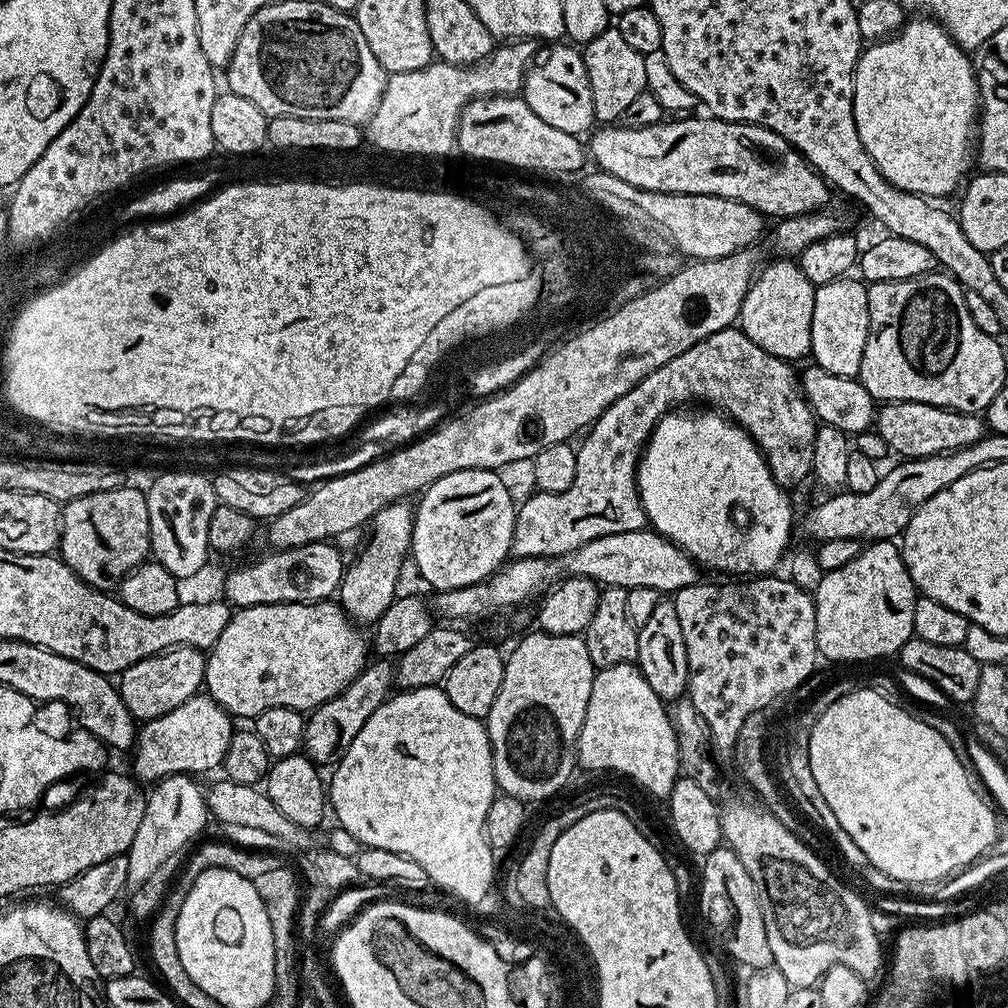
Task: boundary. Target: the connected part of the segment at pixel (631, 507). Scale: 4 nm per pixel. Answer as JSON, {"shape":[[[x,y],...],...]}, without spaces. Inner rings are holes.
{"shape":[[[739,327],[723,328],[700,340],[690,350],[678,354],[678,358],[670,358],[658,370],[646,374],[638,386],[634,386],[622,398],[618,398],[587,429],[585,438],[576,448],[578,470],[574,474],[574,482],[570,490],[562,490],[562,494],[550,494],[539,490],[516,510],[516,525],[512,535],[511,555],[522,556],[565,556],[586,542],[594,542],[594,538],[602,538],[606,534],[626,534],[644,528],[646,517],[640,495],[636,489],[636,468],[640,464],[640,456],[648,437],[656,428],[656,424],[665,414],[677,406],[684,406],[691,396],[700,400],[709,400],[709,405],[719,406],[735,423],[739,424],[751,436],[752,441],[760,448],[764,461],[768,463],[770,474],[780,487],[793,490],[812,472],[814,458],[814,442],[818,419],[811,406],[804,398],[797,381],[792,381],[793,365],[787,360],[779,360],[762,346],[750,342],[750,338],[741,332]]]}

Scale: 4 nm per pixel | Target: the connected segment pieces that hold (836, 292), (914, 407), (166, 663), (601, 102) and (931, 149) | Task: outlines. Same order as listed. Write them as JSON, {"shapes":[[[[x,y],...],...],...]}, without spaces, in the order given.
{"shapes":[[[[841,278],[816,288],[810,322],[810,353],[814,364],[830,374],[859,377],[868,337],[868,289],[859,279]]],[[[894,400],[881,403],[875,409],[874,430],[886,442],[888,449],[897,452],[897,457],[915,458],[970,446],[986,435],[986,424],[979,415],[971,412],[953,412],[951,408],[939,408],[933,404]]],[[[182,644],[159,652],[142,662],[134,662],[124,672],[119,673],[118,687],[122,702],[137,721],[153,720],[186,702],[201,691],[206,670],[206,656],[201,649]]],[[[610,26],[594,42],[583,45],[584,65],[590,78],[590,90],[594,102],[594,114],[601,125],[608,126],[616,120],[628,107],[635,105],[645,91],[644,83],[648,80],[648,68],[645,57],[640,55],[634,46],[629,46],[622,34],[614,26]]],[[[909,19],[896,35],[869,43],[861,51],[852,79],[852,113],[866,154],[870,154],[876,168],[894,187],[919,196],[940,198],[936,196],[948,196],[956,187],[959,189],[969,175],[968,163],[974,160],[974,133],[978,128],[976,107],[982,103],[982,97],[969,53],[959,48],[952,35],[935,20],[919,19]]]]}

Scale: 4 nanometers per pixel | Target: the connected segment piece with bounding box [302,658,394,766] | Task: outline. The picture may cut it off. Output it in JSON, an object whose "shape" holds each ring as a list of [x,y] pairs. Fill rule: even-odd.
{"shape":[[[380,658],[369,663],[363,672],[358,674],[334,698],[327,700],[325,704],[319,704],[317,708],[307,713],[304,721],[304,736],[302,752],[313,764],[317,766],[335,765],[344,757],[344,751],[358,738],[358,730],[366,726],[366,718],[378,710],[378,706],[388,699],[394,688],[394,664],[391,659]]]}

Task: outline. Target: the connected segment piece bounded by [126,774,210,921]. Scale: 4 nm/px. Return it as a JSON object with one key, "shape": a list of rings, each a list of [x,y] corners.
{"shape":[[[181,774],[179,776],[165,776],[163,780],[159,781],[159,783],[153,787],[156,788],[153,790],[153,792],[149,791],[147,793],[148,801],[146,802],[146,814],[142,814],[142,822],[138,822],[138,834],[134,834],[134,842],[129,846],[126,853],[128,857],[128,886],[126,889],[126,900],[128,896],[128,908],[140,920],[145,919],[144,921],[147,921],[149,918],[155,916],[156,913],[160,911],[164,902],[164,897],[168,895],[186,857],[189,855],[190,847],[188,848],[188,844],[193,843],[192,845],[195,845],[197,841],[201,839],[201,837],[199,838],[200,831],[202,831],[203,828],[207,826],[208,822],[210,823],[208,803],[205,800],[205,789],[200,789],[199,786],[196,785],[192,780],[195,779],[193,779],[193,777],[188,774]]]}

